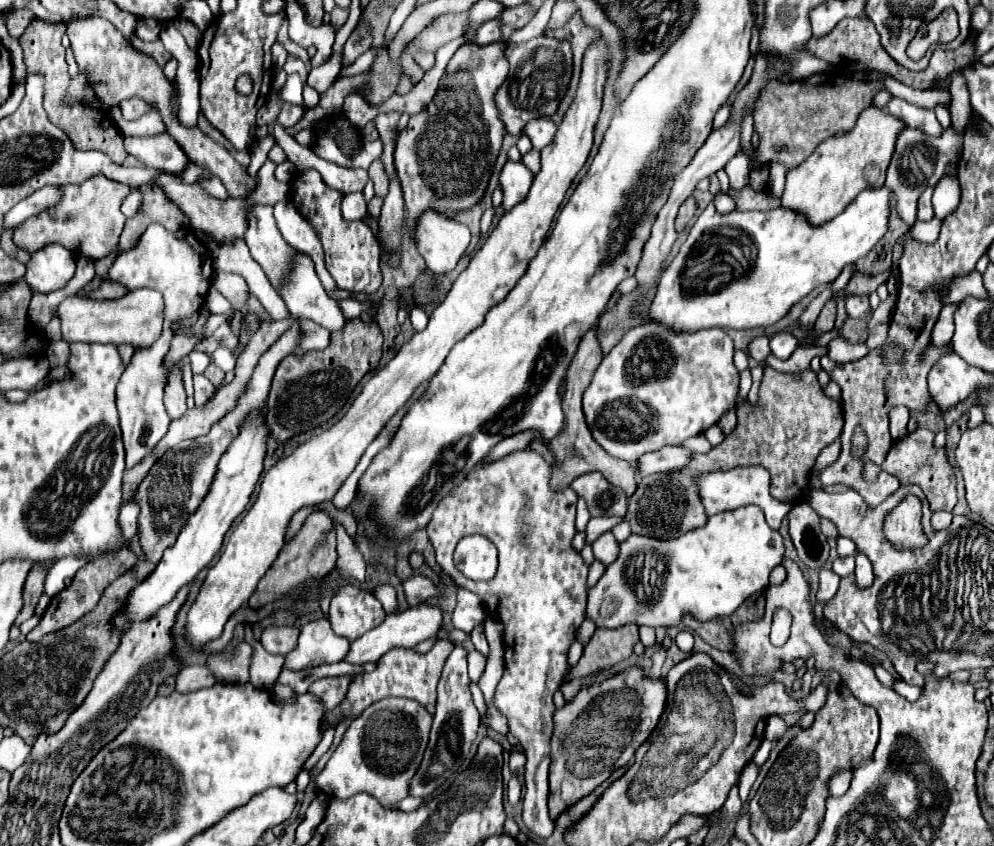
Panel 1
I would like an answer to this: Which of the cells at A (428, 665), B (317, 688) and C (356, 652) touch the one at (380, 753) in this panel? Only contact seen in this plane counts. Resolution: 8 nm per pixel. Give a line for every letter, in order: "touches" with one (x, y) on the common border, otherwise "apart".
A: touches (398, 696)
B: apart
C: apart

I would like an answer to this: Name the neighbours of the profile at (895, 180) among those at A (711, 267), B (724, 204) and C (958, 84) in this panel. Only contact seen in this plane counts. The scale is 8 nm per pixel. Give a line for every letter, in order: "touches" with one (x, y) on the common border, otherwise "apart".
A: touches (891, 193)
B: apart
C: touches (956, 130)

